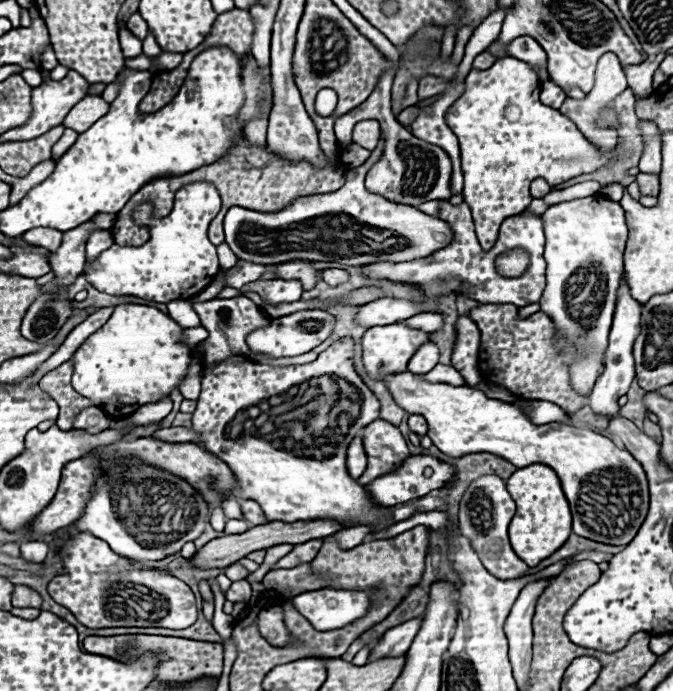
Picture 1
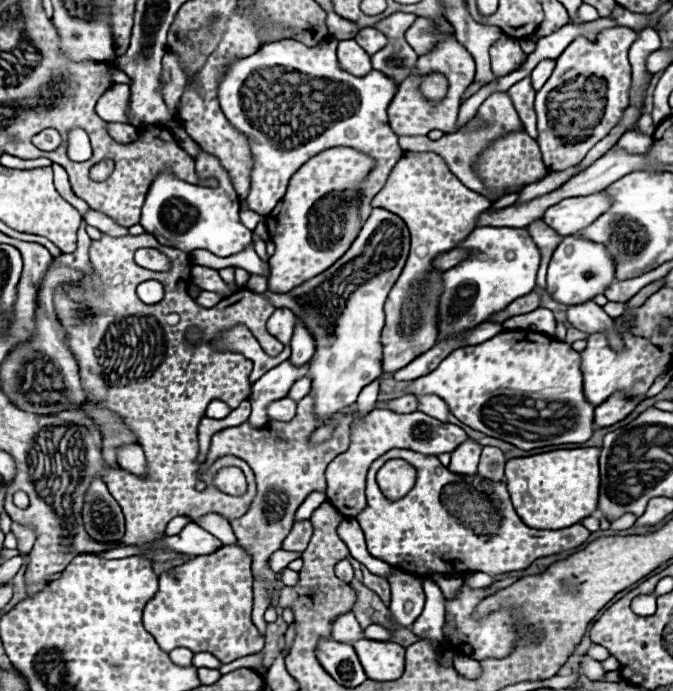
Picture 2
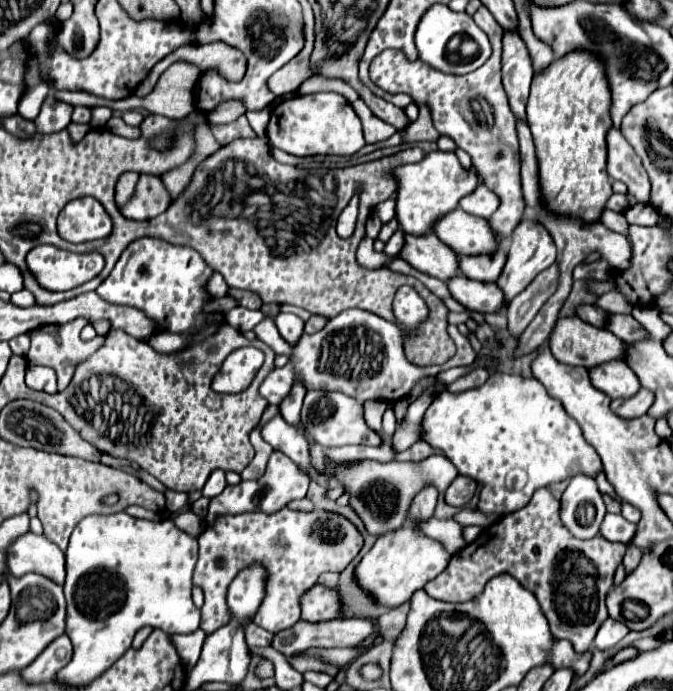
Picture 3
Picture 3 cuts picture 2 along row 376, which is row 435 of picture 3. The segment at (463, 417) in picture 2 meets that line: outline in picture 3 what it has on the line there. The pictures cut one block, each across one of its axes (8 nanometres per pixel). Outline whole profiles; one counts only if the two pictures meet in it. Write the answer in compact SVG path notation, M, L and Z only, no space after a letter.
M492 374L486 384L460 394L440 392L426 410L420 424L420 440L444 452L444 456L458 468L460 474L474 478L480 488L478 510L486 514L510 514L526 506L538 488L552 482L562 482L574 474L586 474L596 478L602 470L598 454L588 446L582 430L570 418L556 398L536 378L522 378L514 374Z

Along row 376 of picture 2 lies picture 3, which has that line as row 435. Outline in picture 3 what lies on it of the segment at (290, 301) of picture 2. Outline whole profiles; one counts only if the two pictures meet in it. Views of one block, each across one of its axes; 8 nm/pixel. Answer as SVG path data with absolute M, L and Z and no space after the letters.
M310 390L306 392L304 406L302 406L302 424L310 438L322 446L346 446L346 444L366 444L366 446L380 446L382 440L376 432L372 432L362 416L362 404L342 392L324 392L324 390Z

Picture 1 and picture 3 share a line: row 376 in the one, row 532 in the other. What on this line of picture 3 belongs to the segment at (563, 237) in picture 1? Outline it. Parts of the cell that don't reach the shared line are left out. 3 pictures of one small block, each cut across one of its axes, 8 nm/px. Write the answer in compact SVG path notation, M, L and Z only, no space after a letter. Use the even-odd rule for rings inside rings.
M574 476L566 488L566 492L562 494L562 522L564 526L570 530L572 536L586 540L586 538L594 538L598 534L598 526L602 524L604 516L606 516L606 508L602 502L602 494L596 488L596 482L592 478L586 476ZM576 482L580 482L582 490L576 492ZM588 488L588 494L586 494ZM586 504L594 506L594 520L586 522Z

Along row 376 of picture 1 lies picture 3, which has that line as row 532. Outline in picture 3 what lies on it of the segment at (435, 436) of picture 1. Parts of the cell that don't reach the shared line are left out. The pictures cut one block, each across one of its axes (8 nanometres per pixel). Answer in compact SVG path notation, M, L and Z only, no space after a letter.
M408 524L390 534L382 534L372 550L362 558L356 568L356 578L364 590L368 590L384 606L400 606L412 598L412 594L424 588L426 582L436 578L450 562L450 554L438 542L428 538L424 532L414 530Z

